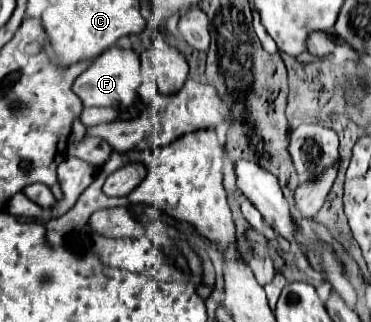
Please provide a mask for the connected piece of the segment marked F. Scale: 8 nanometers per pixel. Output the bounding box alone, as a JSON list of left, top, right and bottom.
[73,46,141,110]

